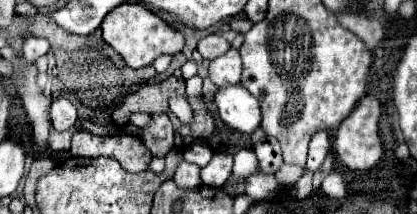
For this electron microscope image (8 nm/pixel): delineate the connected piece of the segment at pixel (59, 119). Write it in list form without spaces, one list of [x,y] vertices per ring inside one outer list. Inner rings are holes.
[[[55,97],[51,103],[51,125],[57,131],[71,129],[77,123],[77,109],[65,99],[65,97]]]

